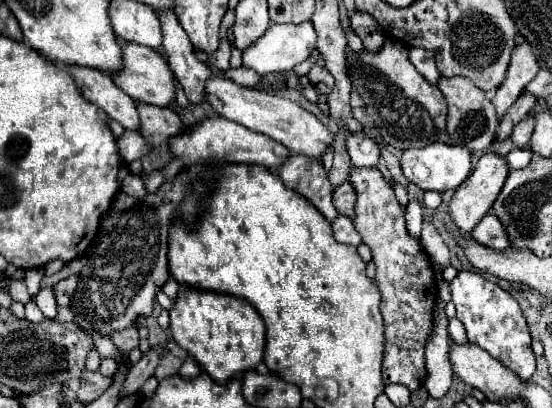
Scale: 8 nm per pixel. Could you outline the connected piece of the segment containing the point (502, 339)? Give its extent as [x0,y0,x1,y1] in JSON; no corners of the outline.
[452,271,536,379]

